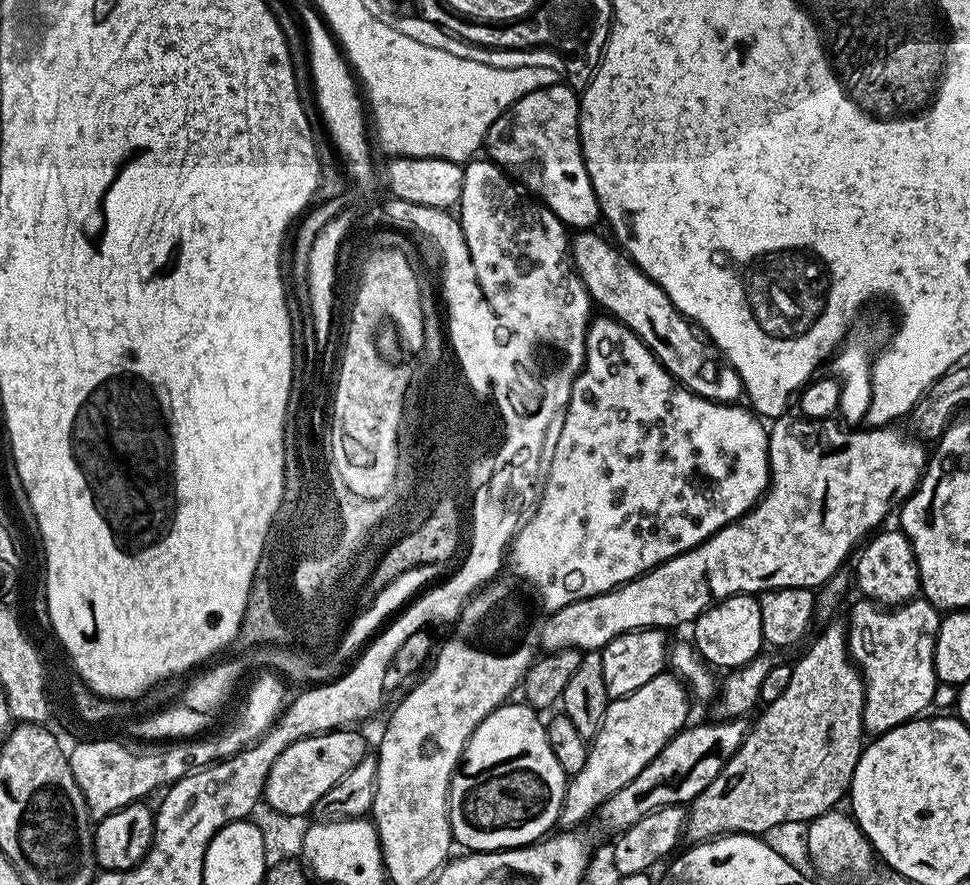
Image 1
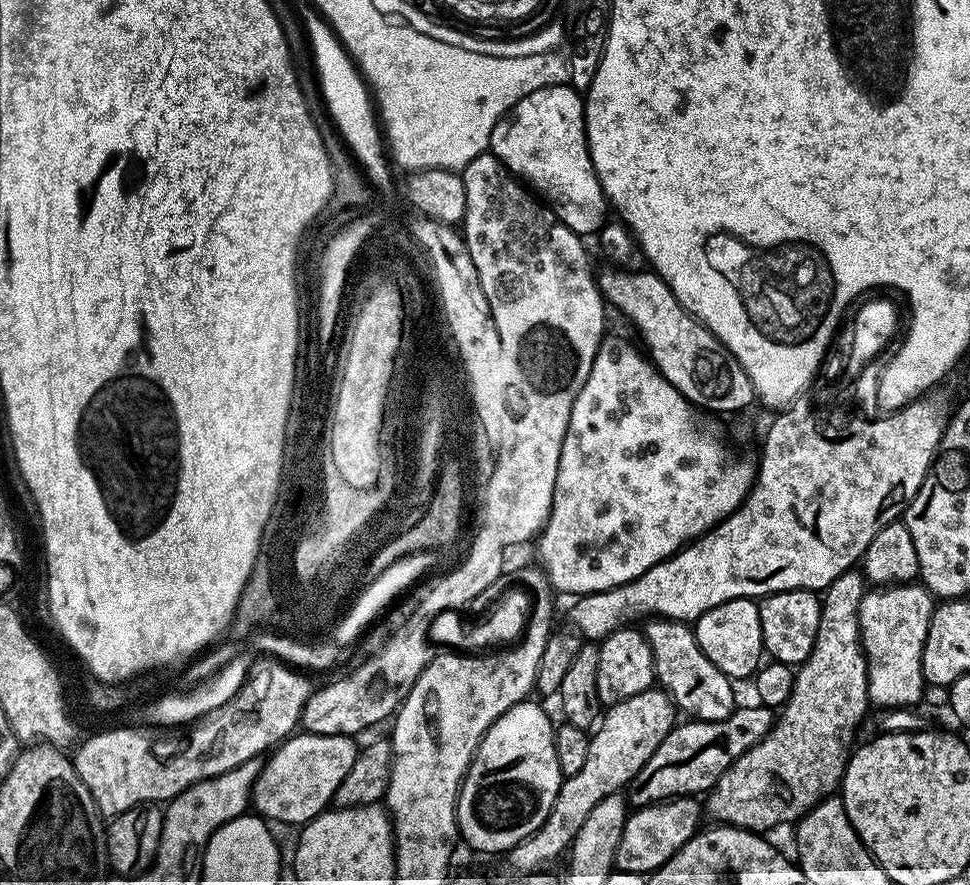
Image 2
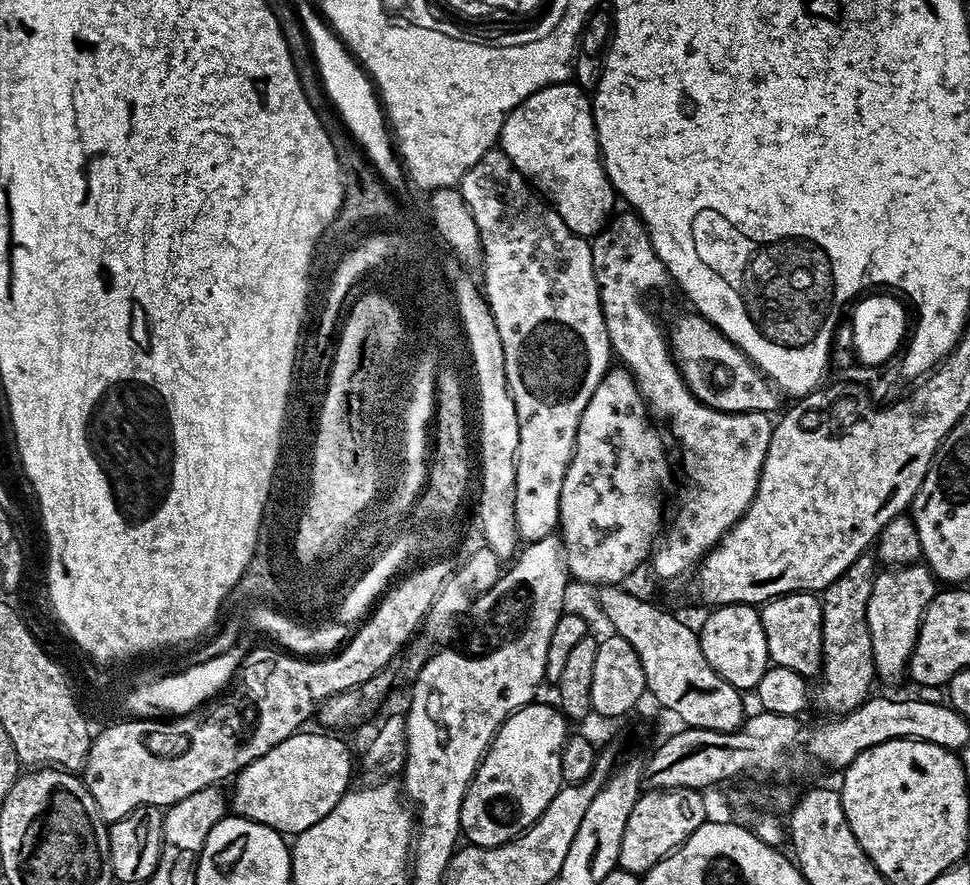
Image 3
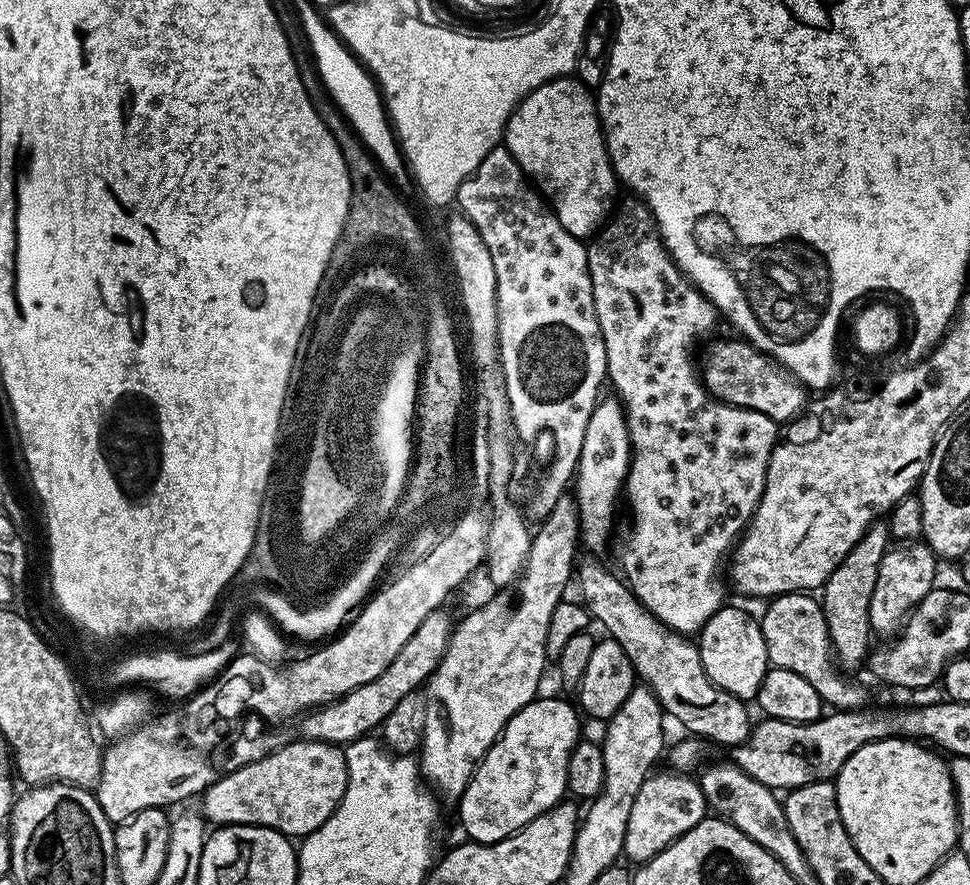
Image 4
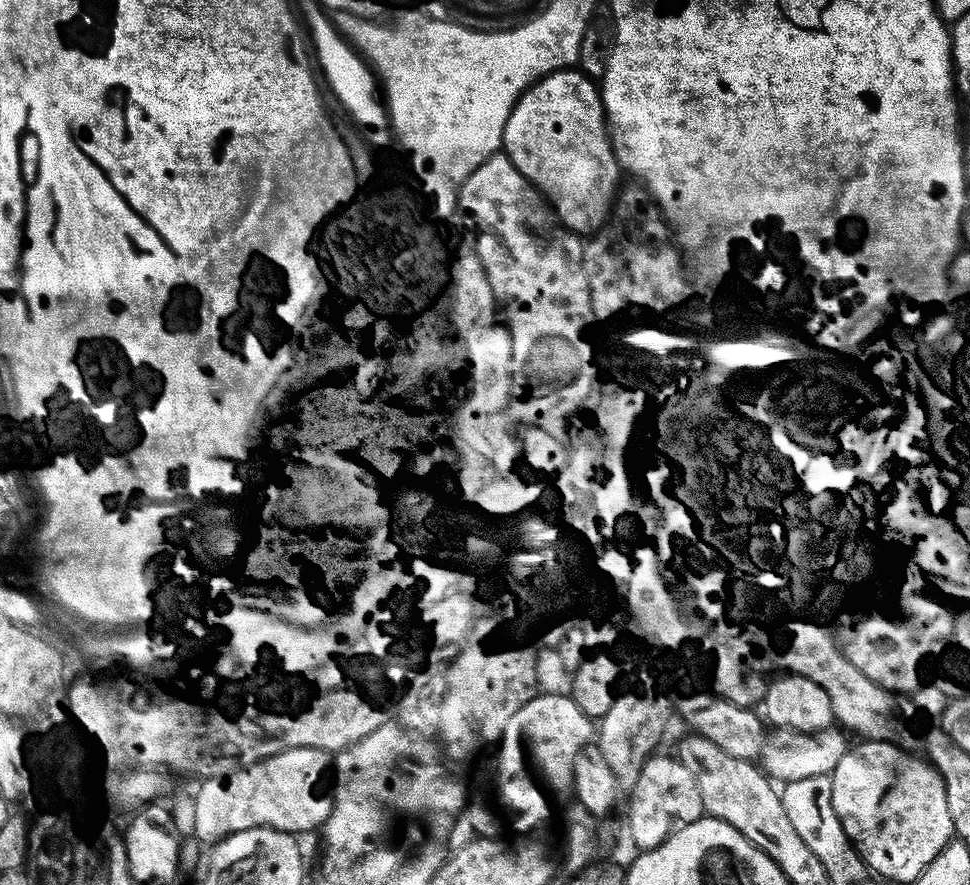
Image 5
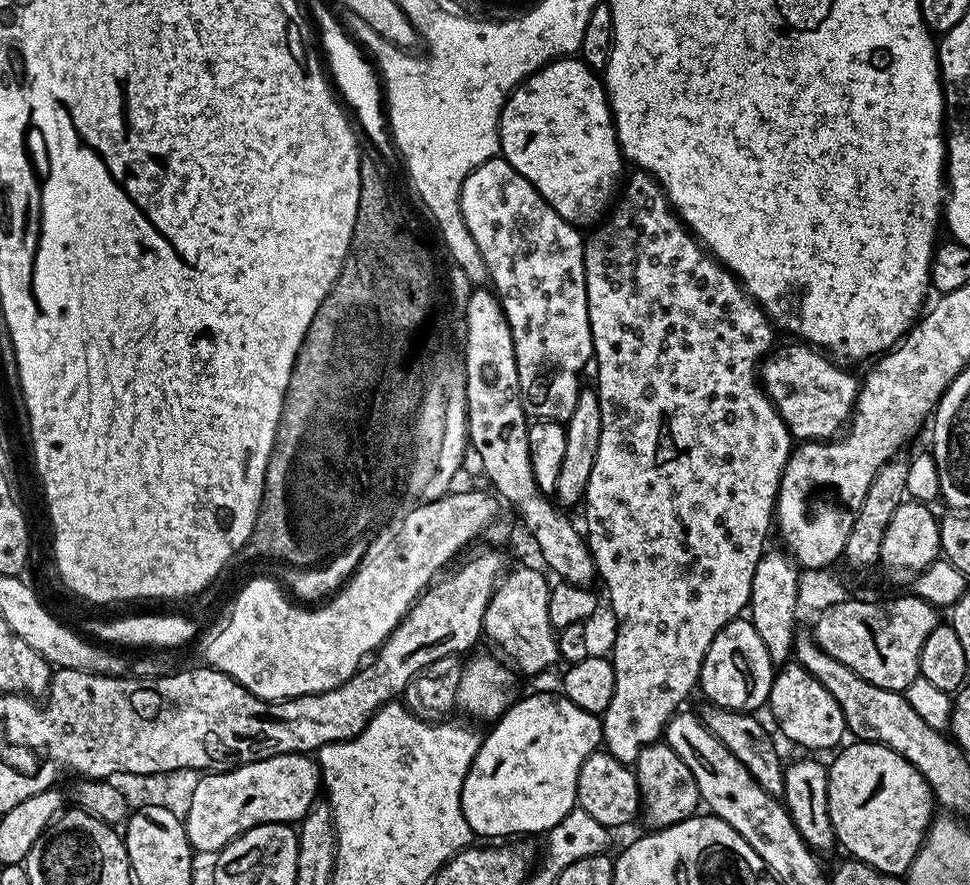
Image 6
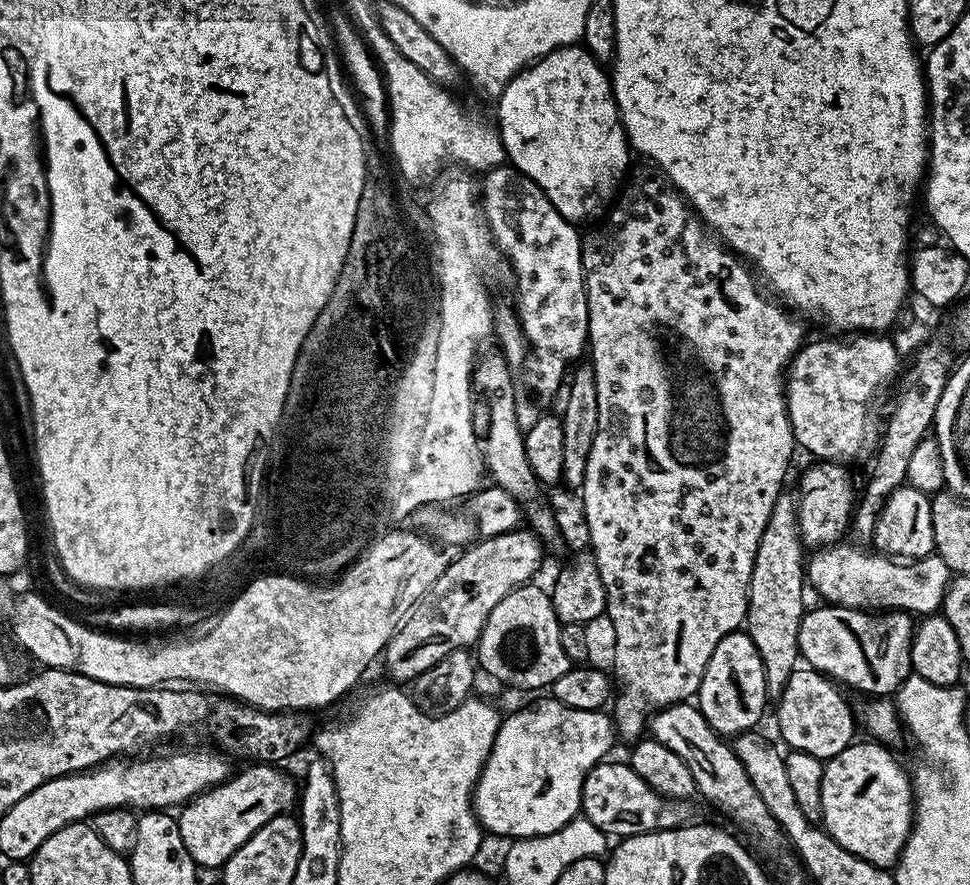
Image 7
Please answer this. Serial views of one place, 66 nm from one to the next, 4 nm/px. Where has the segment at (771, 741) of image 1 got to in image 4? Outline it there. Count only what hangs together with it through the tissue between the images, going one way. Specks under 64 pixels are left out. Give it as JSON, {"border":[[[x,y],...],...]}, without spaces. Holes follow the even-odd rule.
{"border":[[[887,519],[875,520],[866,534],[858,538],[854,550],[850,550],[850,554],[846,554],[842,562],[838,562],[834,574],[830,574],[830,578],[824,583],[822,607],[826,630],[832,643],[835,663],[841,669],[856,668],[863,660],[865,663],[869,659],[874,639],[870,626],[870,598],[874,595],[874,585],[878,583],[878,566],[882,566],[882,558],[888,553],[891,540]]]}

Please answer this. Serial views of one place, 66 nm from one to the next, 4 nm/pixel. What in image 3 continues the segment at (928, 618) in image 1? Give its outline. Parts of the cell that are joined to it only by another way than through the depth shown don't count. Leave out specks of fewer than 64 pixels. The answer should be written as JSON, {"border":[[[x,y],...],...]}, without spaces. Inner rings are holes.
{"border":[[[917,562],[905,564],[902,568],[885,567],[877,571],[874,590],[870,590],[870,606],[866,606],[866,622],[870,626],[870,642],[874,654],[877,677],[892,684],[895,680],[905,679],[908,659],[918,638],[926,606],[938,591],[938,581],[927,564]]]}

